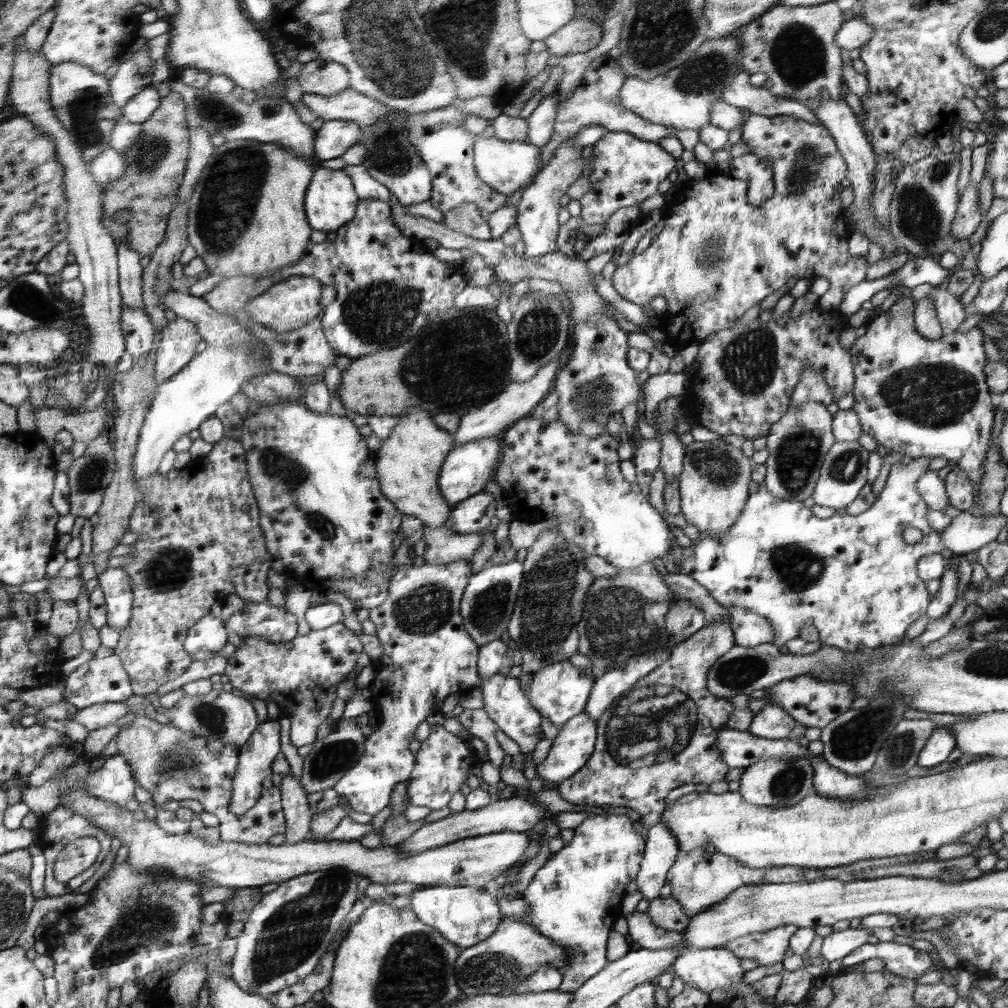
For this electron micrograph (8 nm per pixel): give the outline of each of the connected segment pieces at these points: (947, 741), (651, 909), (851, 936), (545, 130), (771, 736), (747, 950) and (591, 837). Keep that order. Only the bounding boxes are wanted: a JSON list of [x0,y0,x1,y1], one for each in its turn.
[[917,728,955,769],[645,897,690,933],[821,928,870,962],[526,90,559,148],[749,703,796,740],[731,924,797,966],[522,814,645,992]]

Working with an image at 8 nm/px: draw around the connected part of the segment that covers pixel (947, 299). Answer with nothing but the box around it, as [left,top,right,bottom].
[929,286,966,332]

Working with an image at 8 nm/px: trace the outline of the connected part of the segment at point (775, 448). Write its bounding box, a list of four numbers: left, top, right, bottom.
[765,402,836,501]

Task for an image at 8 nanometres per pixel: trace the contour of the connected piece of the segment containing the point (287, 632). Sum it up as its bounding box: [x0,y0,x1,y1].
[225,602,299,642]

